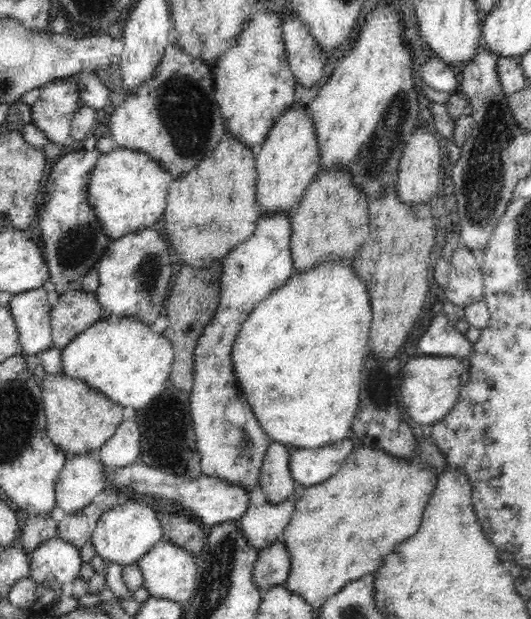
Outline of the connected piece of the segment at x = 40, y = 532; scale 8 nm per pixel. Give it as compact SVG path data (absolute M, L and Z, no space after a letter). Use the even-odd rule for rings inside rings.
M52 513L48 515L28 514L26 524L22 527L20 544L24 553L32 553L41 542L57 537L58 524L52 519Z

